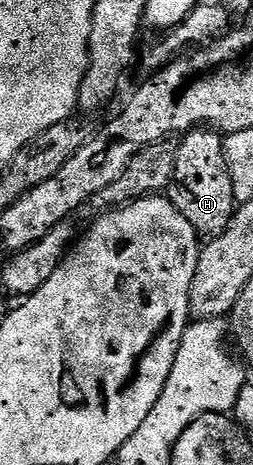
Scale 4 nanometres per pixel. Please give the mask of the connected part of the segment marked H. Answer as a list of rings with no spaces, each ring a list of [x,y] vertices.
[[[194,130],[177,144],[173,183],[167,189],[167,198],[181,211],[183,218],[191,222],[198,237],[211,241],[227,230],[227,222],[231,222],[235,211],[235,201],[225,146],[216,131]]]

